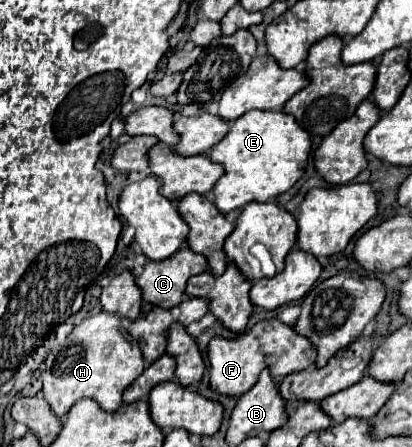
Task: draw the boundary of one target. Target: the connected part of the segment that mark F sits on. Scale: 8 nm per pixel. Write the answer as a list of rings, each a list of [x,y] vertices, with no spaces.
[[[278,319],[260,321],[250,331],[234,337],[234,339],[214,337],[208,343],[210,387],[212,387],[212,391],[216,391],[220,395],[240,397],[256,383],[256,379],[264,367],[270,369],[272,379],[280,381],[282,377],[286,377],[294,371],[304,371],[304,369],[312,367],[314,359],[316,359],[316,349],[312,347],[312,343],[306,337],[298,335],[290,325],[284,325]]]

